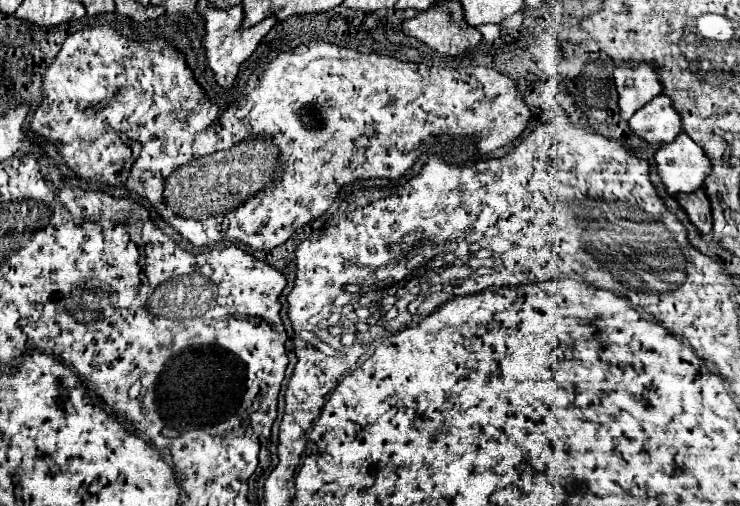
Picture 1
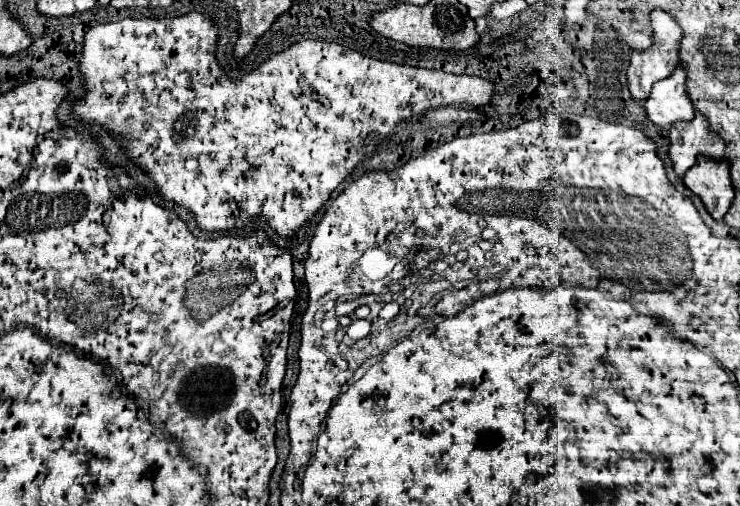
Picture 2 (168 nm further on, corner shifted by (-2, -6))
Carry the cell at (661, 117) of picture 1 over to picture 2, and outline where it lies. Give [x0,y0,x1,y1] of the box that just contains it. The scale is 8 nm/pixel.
[646,66,694,130]

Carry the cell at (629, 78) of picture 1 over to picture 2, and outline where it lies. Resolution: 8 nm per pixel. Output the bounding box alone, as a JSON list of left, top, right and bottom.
[628,10,682,100]

